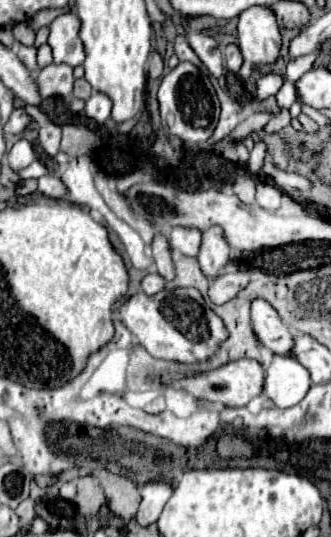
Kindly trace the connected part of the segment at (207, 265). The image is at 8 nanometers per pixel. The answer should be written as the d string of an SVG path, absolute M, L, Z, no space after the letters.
M210 226L202 234L202 244L198 252L198 262L202 272L212 280L230 260L230 244L224 238L220 226Z

